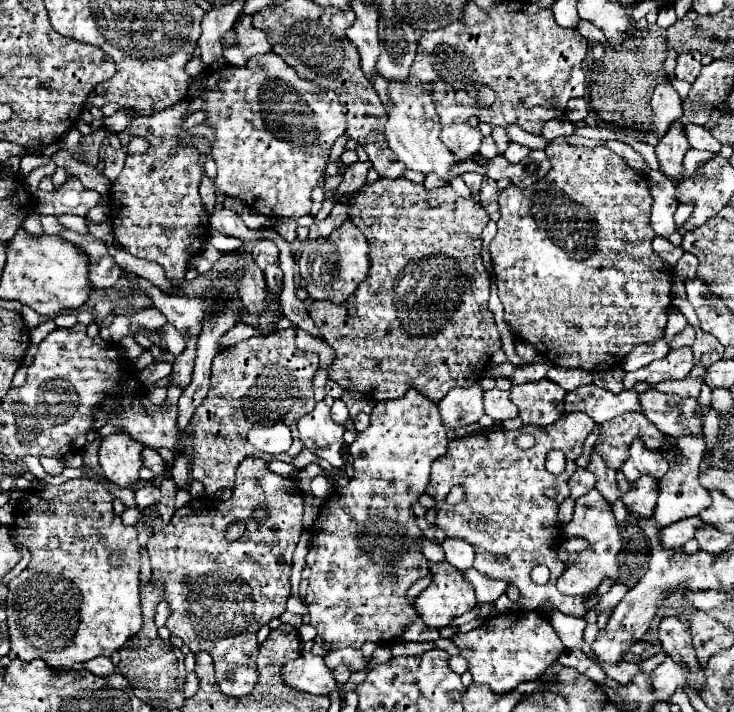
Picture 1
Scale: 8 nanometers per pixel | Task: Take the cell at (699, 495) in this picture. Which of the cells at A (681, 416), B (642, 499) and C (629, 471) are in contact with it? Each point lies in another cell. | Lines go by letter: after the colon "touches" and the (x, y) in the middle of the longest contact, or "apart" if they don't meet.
A: touches (691, 436)
B: touches (657, 497)
C: touches (666, 471)

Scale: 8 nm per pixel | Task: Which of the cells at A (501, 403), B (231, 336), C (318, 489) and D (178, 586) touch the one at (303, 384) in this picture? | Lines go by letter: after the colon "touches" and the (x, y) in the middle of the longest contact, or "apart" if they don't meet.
A: apart
B: touches (242, 340)
C: apart
D: touches (240, 462)

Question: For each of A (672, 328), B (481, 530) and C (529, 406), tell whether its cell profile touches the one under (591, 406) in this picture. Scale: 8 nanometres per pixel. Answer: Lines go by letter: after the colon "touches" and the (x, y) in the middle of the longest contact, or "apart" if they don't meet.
A: apart
B: touches (581, 413)
C: touches (563, 404)

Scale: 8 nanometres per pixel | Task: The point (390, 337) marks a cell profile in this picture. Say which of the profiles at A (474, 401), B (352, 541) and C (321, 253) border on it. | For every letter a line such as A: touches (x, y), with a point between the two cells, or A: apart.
A: touches (457, 386)
B: touches (406, 391)
C: touches (366, 277)

